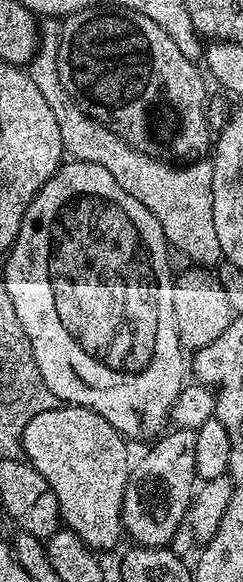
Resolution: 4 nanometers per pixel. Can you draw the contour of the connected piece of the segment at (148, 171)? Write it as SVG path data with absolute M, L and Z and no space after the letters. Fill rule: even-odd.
M46 22L41 25L38 53L30 59L28 71L36 90L40 90L44 102L48 102L52 115L56 117L63 153L76 160L104 166L104 170L108 170L108 174L116 178L116 183L132 198L136 198L136 202L143 204L154 215L156 222L160 222L166 243L171 249L179 248L190 262L198 266L217 266L223 263L220 242L216 238L216 226L212 222L212 163L200 159L175 166L157 156L139 152L130 144L124 143L116 133L93 120L68 94L68 90L64 90L64 82L60 82L59 31L57 23Z

